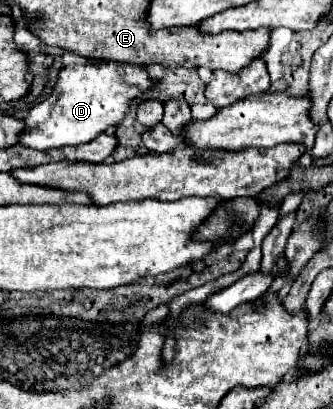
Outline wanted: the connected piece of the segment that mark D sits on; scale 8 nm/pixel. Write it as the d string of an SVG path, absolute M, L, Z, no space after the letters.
M86 63L72 65L60 71L54 93L34 105L24 119L28 131L20 135L20 143L32 149L54 149L66 145L82 145L96 139L108 127L118 127L128 111L128 105L144 91L154 89L154 79L142 67L120 63Z

